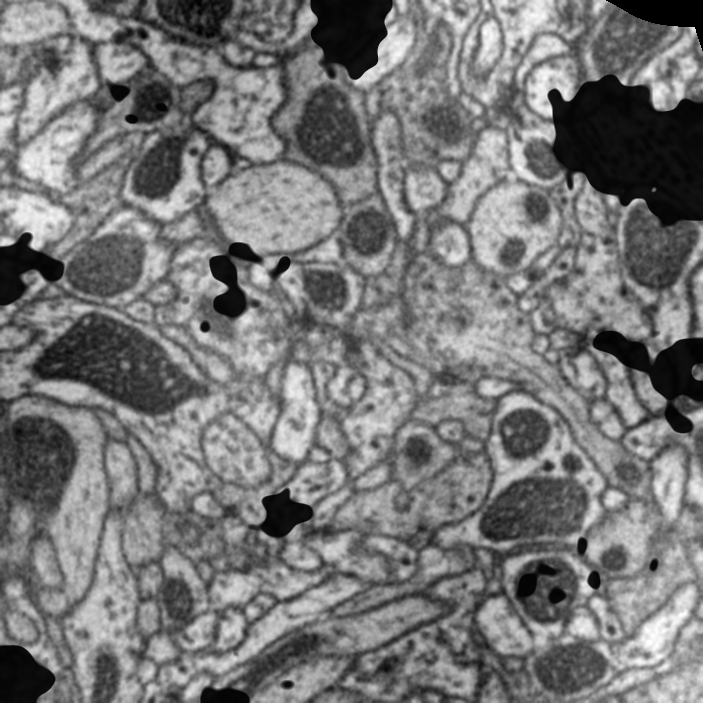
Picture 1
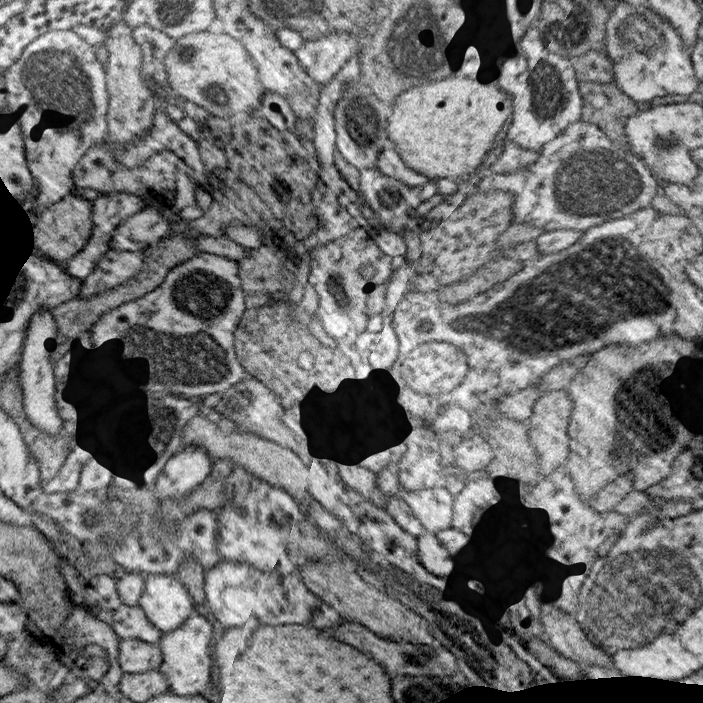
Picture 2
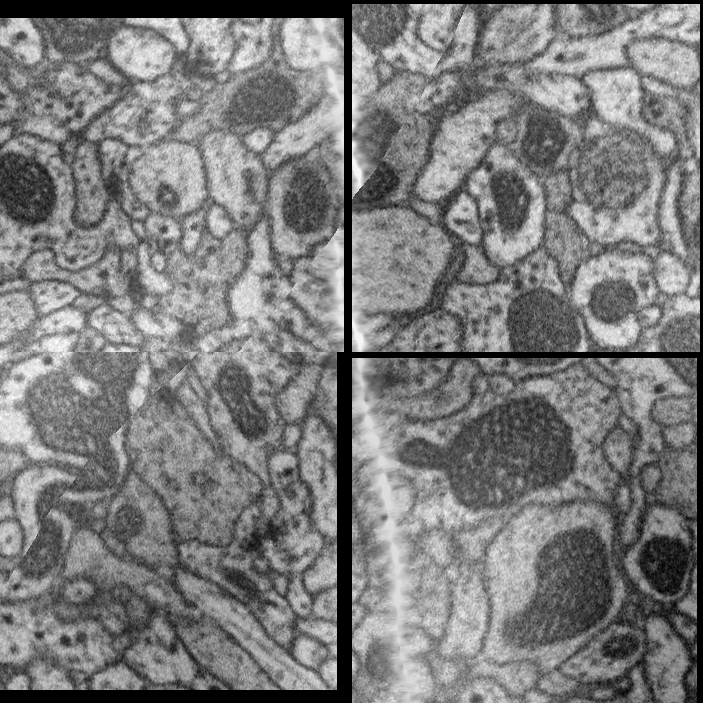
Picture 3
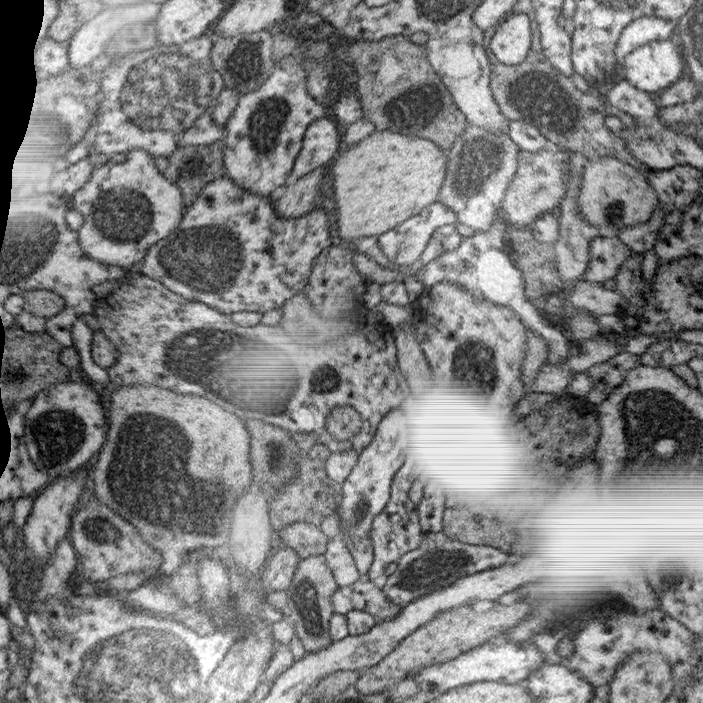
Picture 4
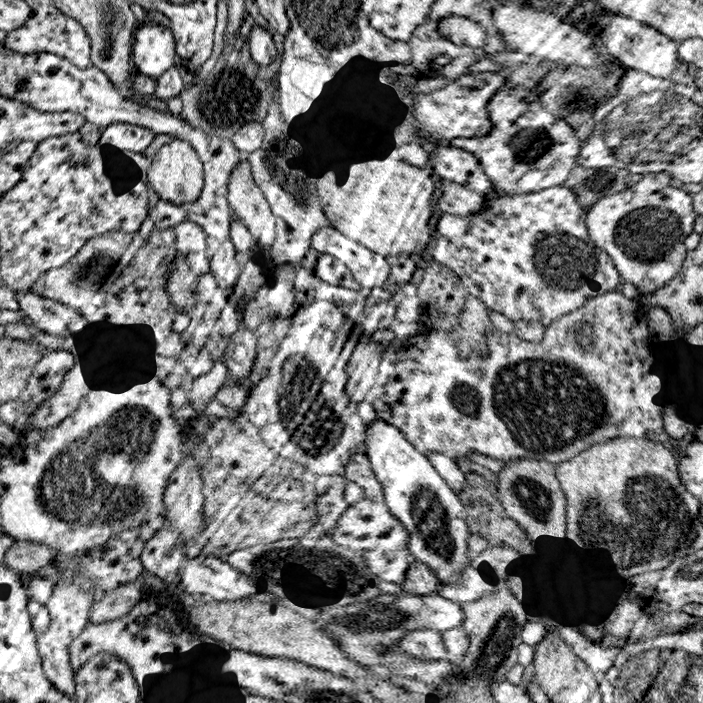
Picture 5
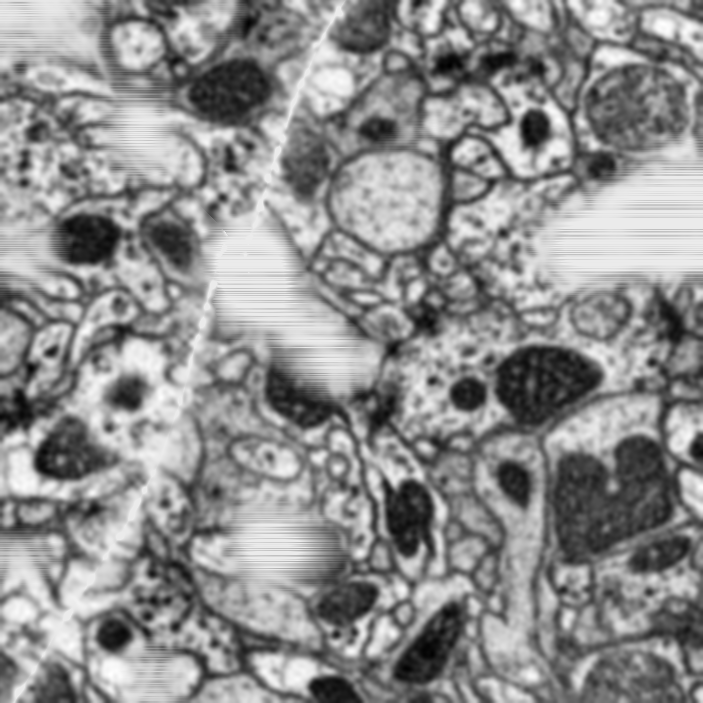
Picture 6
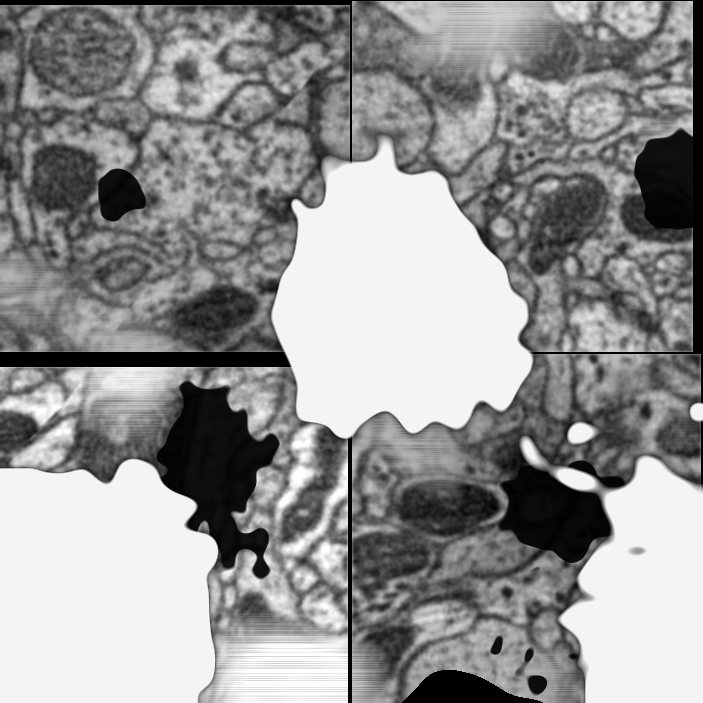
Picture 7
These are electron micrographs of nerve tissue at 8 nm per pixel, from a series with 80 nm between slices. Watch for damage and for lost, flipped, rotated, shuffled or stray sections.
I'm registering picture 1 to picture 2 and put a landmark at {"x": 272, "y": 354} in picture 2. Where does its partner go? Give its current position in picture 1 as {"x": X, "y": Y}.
{"x": 446, "y": 496}

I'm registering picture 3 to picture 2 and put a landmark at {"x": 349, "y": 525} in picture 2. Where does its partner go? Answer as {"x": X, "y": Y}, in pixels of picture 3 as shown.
{"x": 247, "y": 610}

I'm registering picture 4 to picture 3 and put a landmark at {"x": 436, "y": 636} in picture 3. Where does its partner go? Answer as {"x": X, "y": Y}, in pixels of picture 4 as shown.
{"x": 268, "y": 531}

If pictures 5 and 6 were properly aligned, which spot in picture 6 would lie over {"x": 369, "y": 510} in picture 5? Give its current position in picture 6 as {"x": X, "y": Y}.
{"x": 350, "y": 487}

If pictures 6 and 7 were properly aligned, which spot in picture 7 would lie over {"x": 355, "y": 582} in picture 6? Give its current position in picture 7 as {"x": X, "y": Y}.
{"x": 375, "y": 534}

